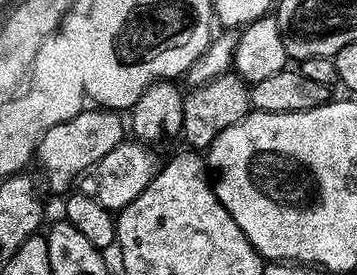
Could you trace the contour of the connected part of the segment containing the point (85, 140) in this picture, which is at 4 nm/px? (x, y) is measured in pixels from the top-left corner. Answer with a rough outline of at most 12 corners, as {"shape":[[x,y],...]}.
{"shape":[[112,109],[80,111],[35,150],[52,191],[67,192],[126,123]]}

